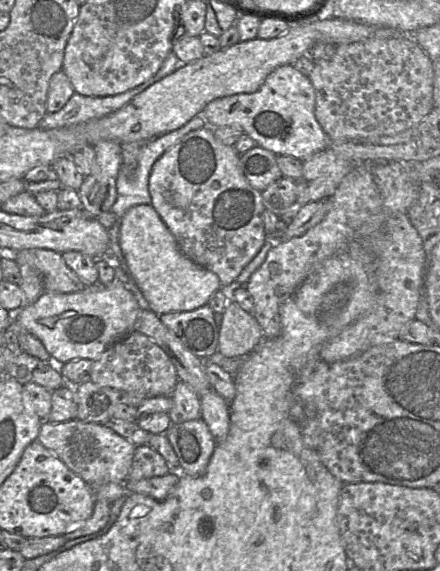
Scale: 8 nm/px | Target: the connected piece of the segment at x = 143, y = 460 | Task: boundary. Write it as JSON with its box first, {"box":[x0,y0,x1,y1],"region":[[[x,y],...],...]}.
{"box":[127,445,171,480],"region":[[[149,445],[135,447],[133,461],[127,480],[163,476],[171,472],[165,459]]]}

